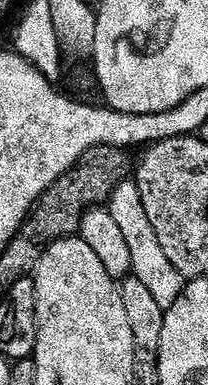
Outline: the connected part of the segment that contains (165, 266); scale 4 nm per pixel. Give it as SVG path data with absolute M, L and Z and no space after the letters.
M126 182L118 186L111 194L107 205L111 218L121 227L123 239L127 241L127 247L131 250L132 279L143 282L148 292L155 297L155 302L163 309L175 306L175 302L181 296L187 280L181 275L175 266L167 259L167 254L155 234L155 229L147 219L147 210L143 210L143 197L139 194L139 186L135 182Z

